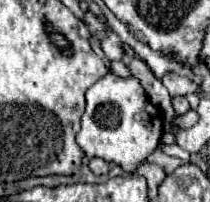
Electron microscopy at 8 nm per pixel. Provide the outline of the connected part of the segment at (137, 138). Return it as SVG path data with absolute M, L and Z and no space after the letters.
M108 72L86 92L86 112L82 116L82 128L76 134L76 142L88 158L102 158L118 164L126 172L134 172L160 144L162 136L162 112L146 98L140 82L130 78L118 78Z

